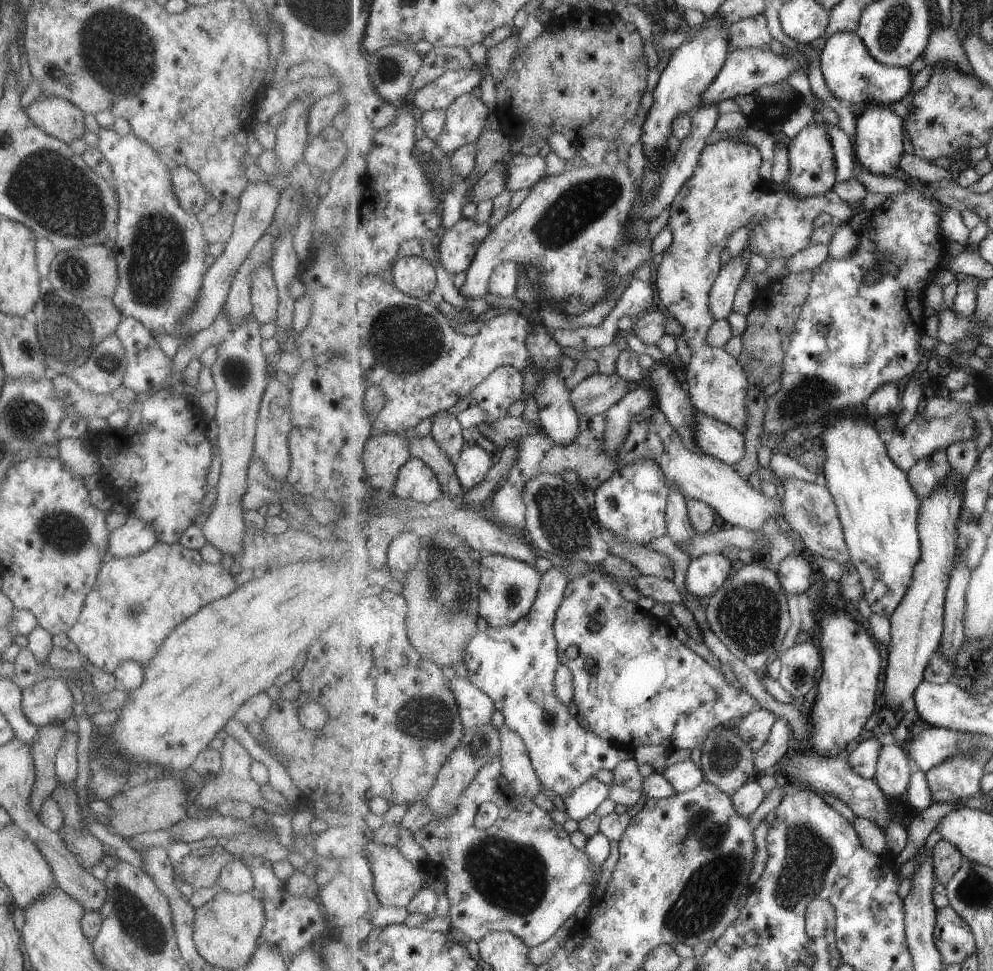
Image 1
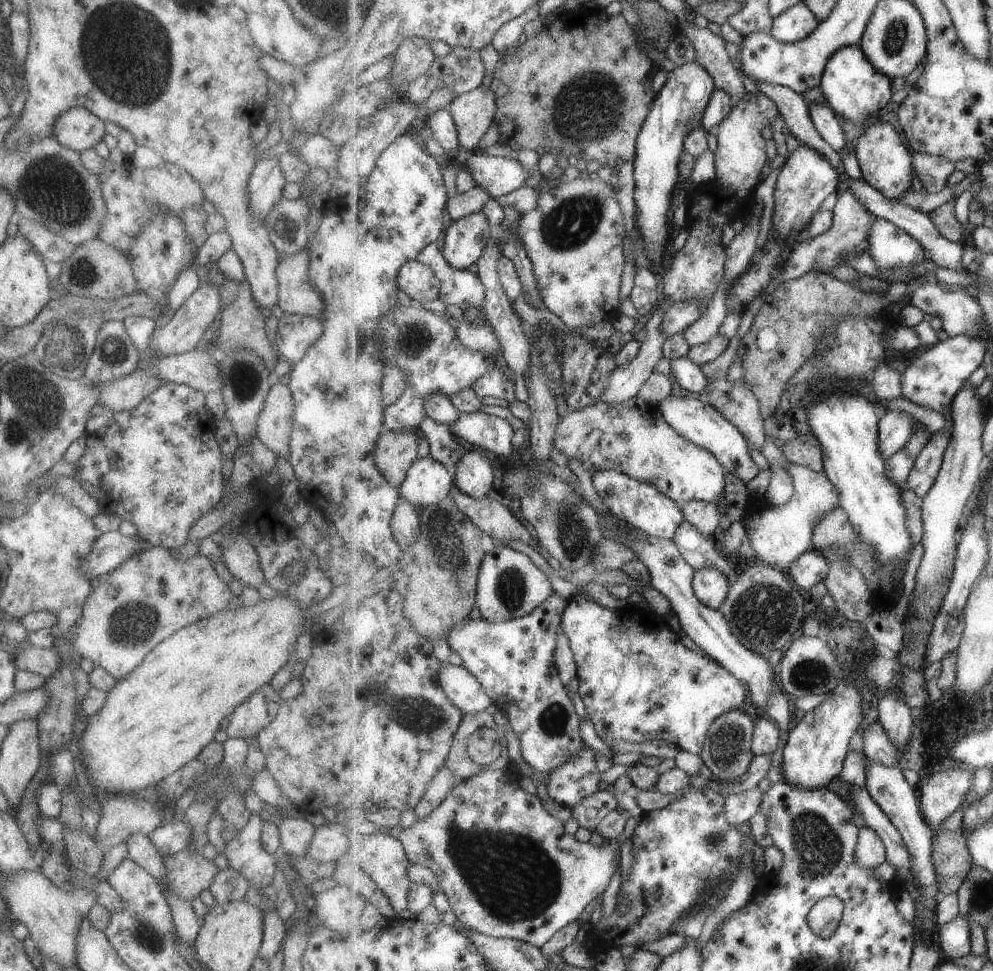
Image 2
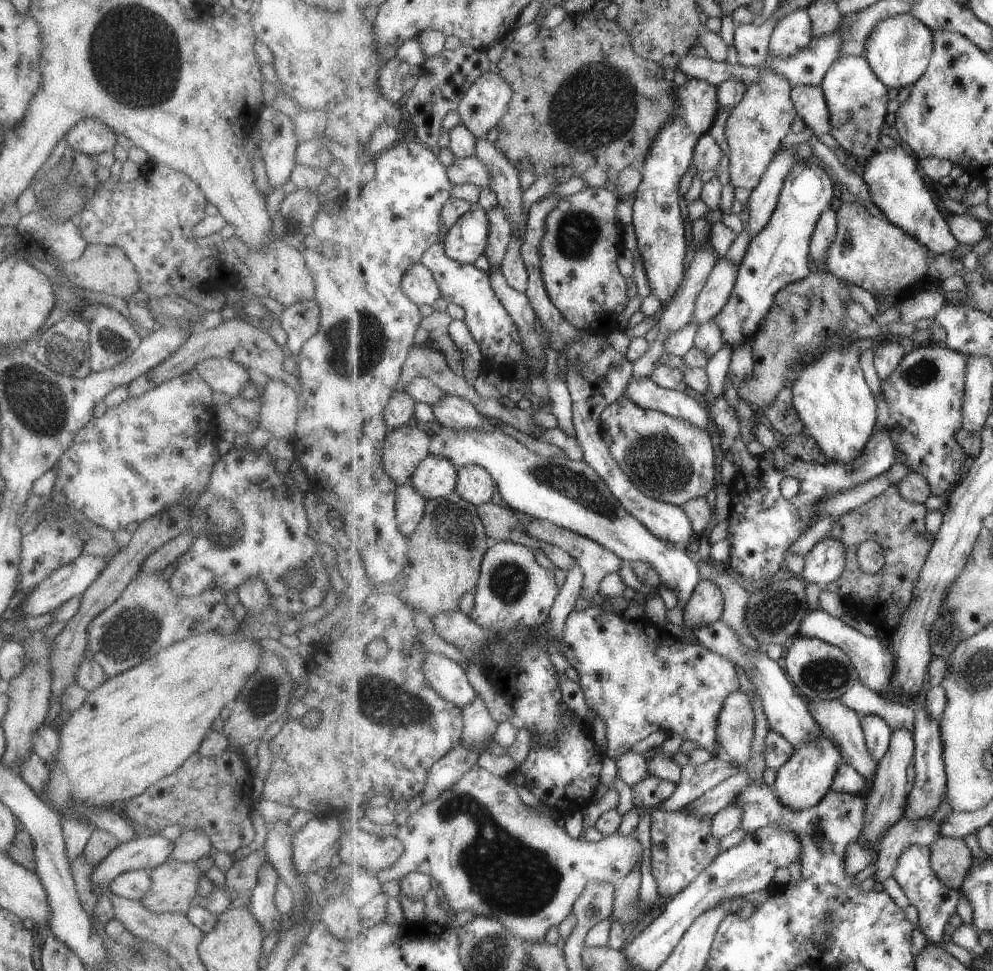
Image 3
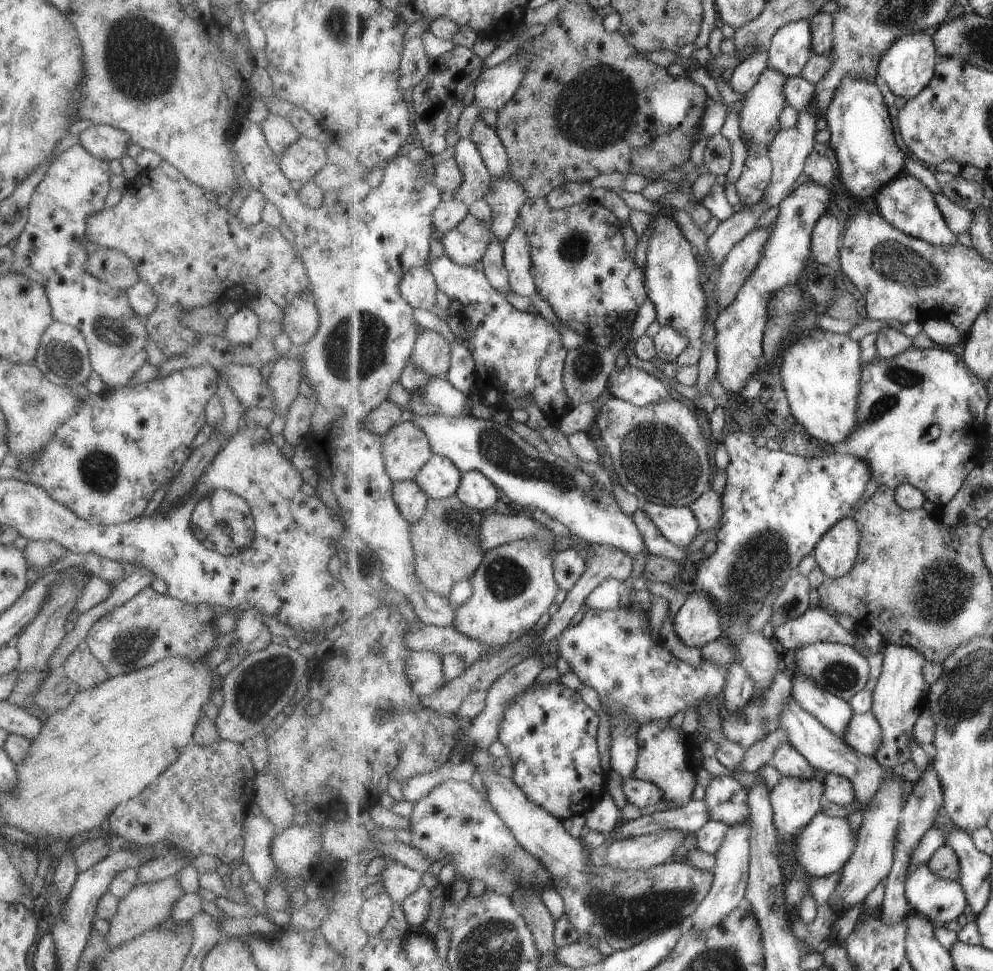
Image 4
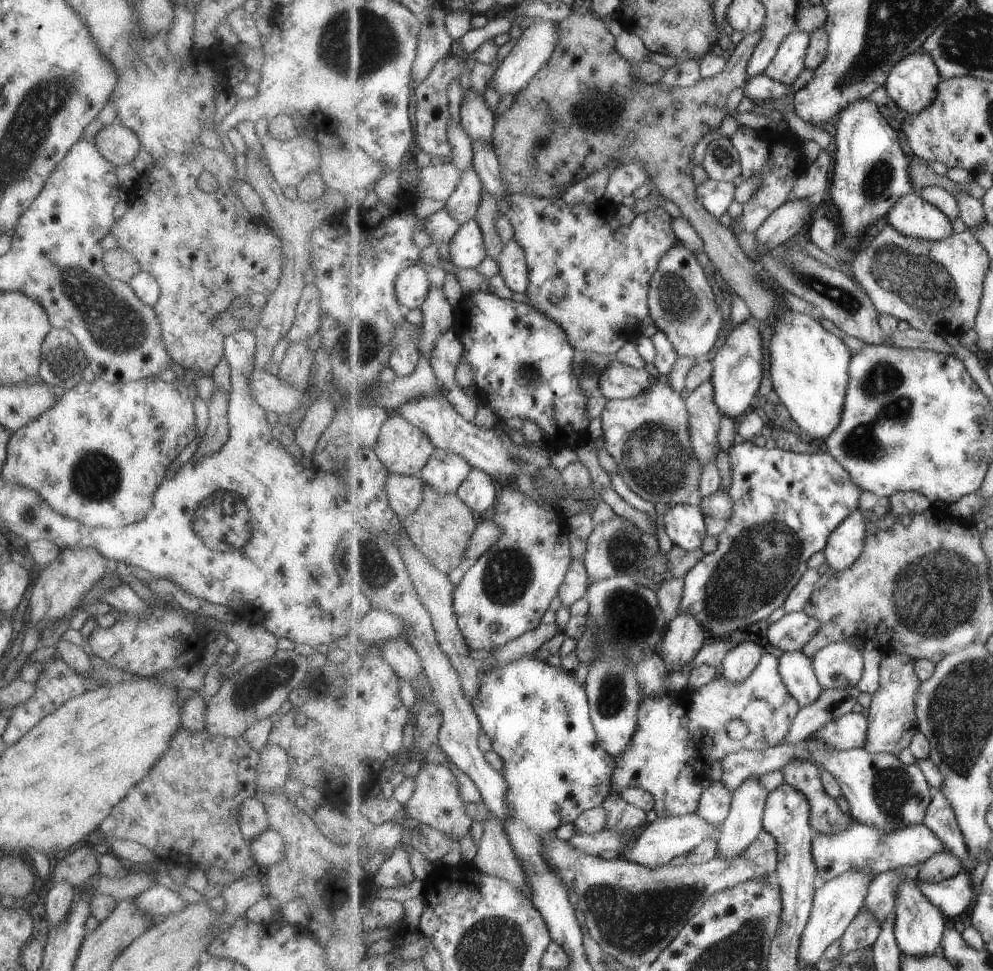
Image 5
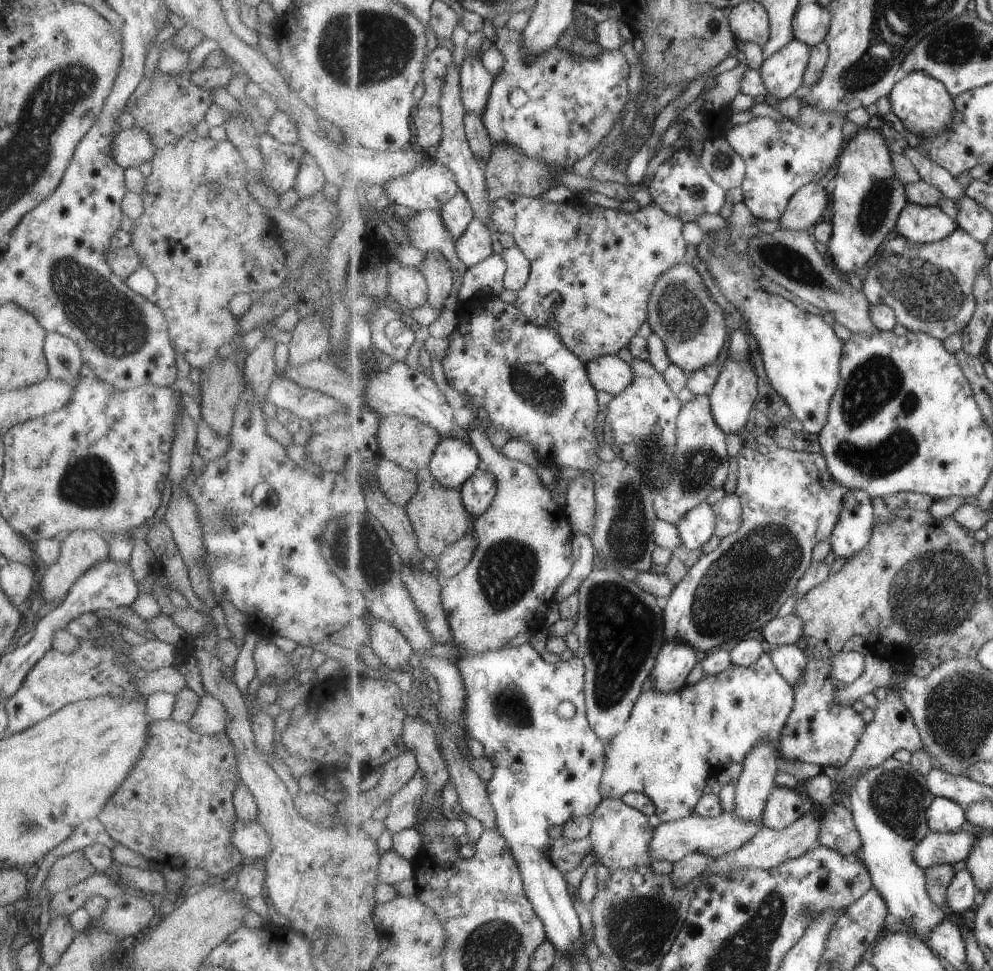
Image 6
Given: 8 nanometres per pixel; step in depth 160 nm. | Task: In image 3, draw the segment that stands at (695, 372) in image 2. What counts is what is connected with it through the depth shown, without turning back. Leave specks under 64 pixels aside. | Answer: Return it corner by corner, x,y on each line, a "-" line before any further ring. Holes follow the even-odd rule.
725,396
717,398
715,404
707,404
713,419
719,426
719,431
722,441
720,446
723,449
725,458
730,460
736,468
736,477
731,486
731,498
733,498
732,512
729,520
729,542
733,546
733,552
729,556
726,567
734,571
737,576
744,580
745,583
753,580
771,581
771,578
783,568
783,560
785,560
785,552
789,547
801,538
815,522
817,522
817,502
821,502
821,498
825,496
833,496
837,492
845,492
845,490
852,490
855,486
860,486
863,482
869,482
881,474
885,474
891,466
897,463
897,442
893,440
893,436
889,434
889,430
876,430
873,434
869,444
865,446
865,450
857,462
853,462
853,466
843,466
839,462
827,461
825,464
815,462
805,462
802,459
794,459
793,457
786,457
786,465
783,470
777,470
777,466
772,464
771,460
762,455
753,456
747,450
748,442
741,438
741,426
737,420
737,413
735,408
729,404
729,400
-
791,477
799,482
800,489
793,498
785,498
781,494
781,482
783,478

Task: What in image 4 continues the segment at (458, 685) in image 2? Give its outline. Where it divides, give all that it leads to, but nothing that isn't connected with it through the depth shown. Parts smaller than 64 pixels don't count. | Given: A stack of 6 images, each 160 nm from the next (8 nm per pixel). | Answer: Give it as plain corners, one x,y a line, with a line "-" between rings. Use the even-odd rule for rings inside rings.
413,651
408,654
407,674
413,690
423,695
436,693
443,683
442,655
431,651

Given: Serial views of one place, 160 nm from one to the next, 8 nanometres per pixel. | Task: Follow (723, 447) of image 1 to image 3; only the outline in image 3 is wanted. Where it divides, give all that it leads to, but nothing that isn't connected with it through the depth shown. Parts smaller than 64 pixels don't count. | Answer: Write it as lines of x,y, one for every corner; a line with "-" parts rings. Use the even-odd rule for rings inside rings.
653,378
631,380
626,395
642,408
652,409
673,418
687,420
705,432
719,434
719,426
704,401
694,393
663,388

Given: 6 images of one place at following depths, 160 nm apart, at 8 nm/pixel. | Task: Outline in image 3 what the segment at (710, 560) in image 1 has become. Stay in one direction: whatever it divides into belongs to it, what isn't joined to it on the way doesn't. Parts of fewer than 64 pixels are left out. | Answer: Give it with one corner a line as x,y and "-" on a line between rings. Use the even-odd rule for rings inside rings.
702,579
687,606
683,607
682,625
689,631
693,626
717,622
724,614
725,606
725,596
721,586
711,580

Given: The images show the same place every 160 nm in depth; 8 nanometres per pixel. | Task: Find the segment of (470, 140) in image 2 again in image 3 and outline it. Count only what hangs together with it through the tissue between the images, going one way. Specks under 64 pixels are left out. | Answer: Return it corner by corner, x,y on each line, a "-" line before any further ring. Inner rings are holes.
488,72
473,84
460,103
457,109
460,123
477,140
483,140
487,132
507,115
512,99
513,88
509,82
495,72

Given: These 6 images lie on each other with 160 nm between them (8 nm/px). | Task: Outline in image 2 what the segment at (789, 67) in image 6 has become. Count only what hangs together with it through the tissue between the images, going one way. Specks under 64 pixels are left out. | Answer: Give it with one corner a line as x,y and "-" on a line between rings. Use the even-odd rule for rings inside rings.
802,1
774,18
771,35
780,42
793,43
808,38
819,26
817,14

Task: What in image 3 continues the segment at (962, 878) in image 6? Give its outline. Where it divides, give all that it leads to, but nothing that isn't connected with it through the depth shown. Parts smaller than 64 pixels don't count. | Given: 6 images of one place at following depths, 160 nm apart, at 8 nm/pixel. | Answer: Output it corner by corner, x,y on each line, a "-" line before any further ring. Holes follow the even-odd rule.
912,845
903,850
903,854
897,860
893,877
904,891
909,903
918,910
916,926
919,926
920,932
925,936
925,947
939,946
939,948
943,948
945,946
943,943
945,928
947,928
947,924
950,924
953,914
957,913
962,892
943,884
932,868
930,848
920,845

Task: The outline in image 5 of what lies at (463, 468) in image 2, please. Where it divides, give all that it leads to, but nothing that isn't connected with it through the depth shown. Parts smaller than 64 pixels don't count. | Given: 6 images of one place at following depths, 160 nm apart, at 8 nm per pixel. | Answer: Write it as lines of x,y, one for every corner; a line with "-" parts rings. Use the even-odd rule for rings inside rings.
472,468
472,473
460,487
457,495
471,507
478,516
487,516
497,504
497,486
493,478
477,468

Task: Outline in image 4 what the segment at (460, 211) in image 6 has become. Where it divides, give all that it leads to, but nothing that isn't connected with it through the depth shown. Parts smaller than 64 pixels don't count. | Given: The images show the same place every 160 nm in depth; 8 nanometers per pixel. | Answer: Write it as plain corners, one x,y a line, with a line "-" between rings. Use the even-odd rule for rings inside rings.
470,137
461,138
454,148
454,158
465,174
465,182
455,197
469,205
485,199
493,188
493,180
477,144

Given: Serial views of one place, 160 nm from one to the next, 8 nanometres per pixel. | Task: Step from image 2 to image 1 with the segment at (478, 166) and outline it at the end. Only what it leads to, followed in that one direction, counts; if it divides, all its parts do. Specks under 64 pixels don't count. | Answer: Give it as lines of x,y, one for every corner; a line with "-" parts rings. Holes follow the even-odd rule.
513,155
506,162
505,187
515,193
517,190
532,189
545,176
547,170
546,158
541,156
527,157
526,155

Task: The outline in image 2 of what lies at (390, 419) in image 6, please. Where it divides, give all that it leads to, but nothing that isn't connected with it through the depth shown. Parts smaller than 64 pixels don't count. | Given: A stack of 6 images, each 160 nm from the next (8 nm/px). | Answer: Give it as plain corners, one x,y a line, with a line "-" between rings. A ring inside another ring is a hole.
385,431
376,447
376,466
384,478
397,488
408,478
409,468
420,458
417,431

